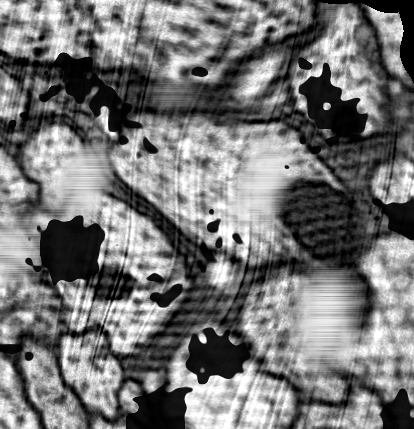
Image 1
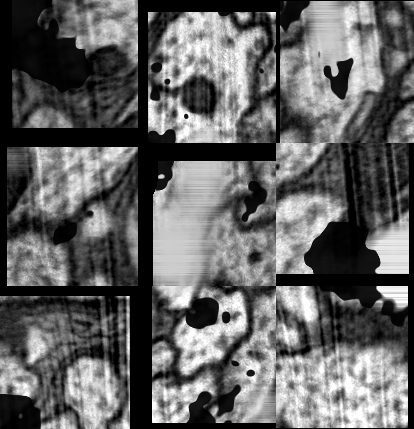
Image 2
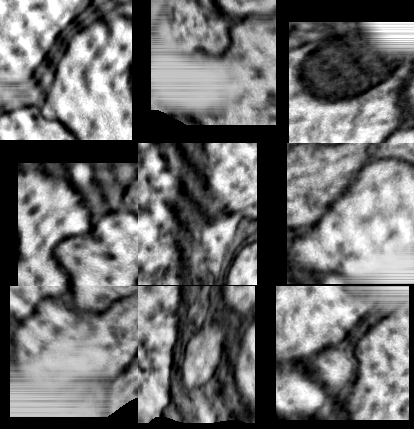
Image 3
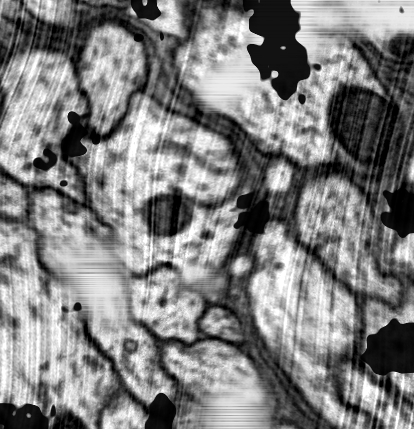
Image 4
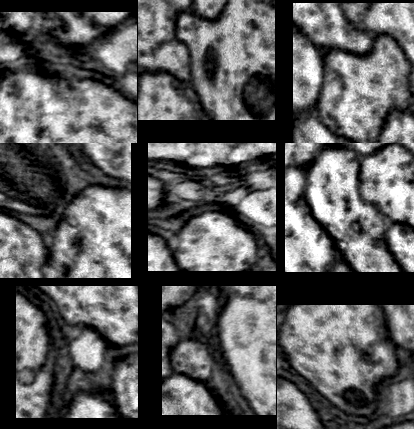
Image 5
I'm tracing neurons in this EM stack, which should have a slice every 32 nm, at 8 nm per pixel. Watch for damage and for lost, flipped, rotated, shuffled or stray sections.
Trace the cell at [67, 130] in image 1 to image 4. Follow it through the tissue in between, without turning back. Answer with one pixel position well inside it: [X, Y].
[114, 66]

